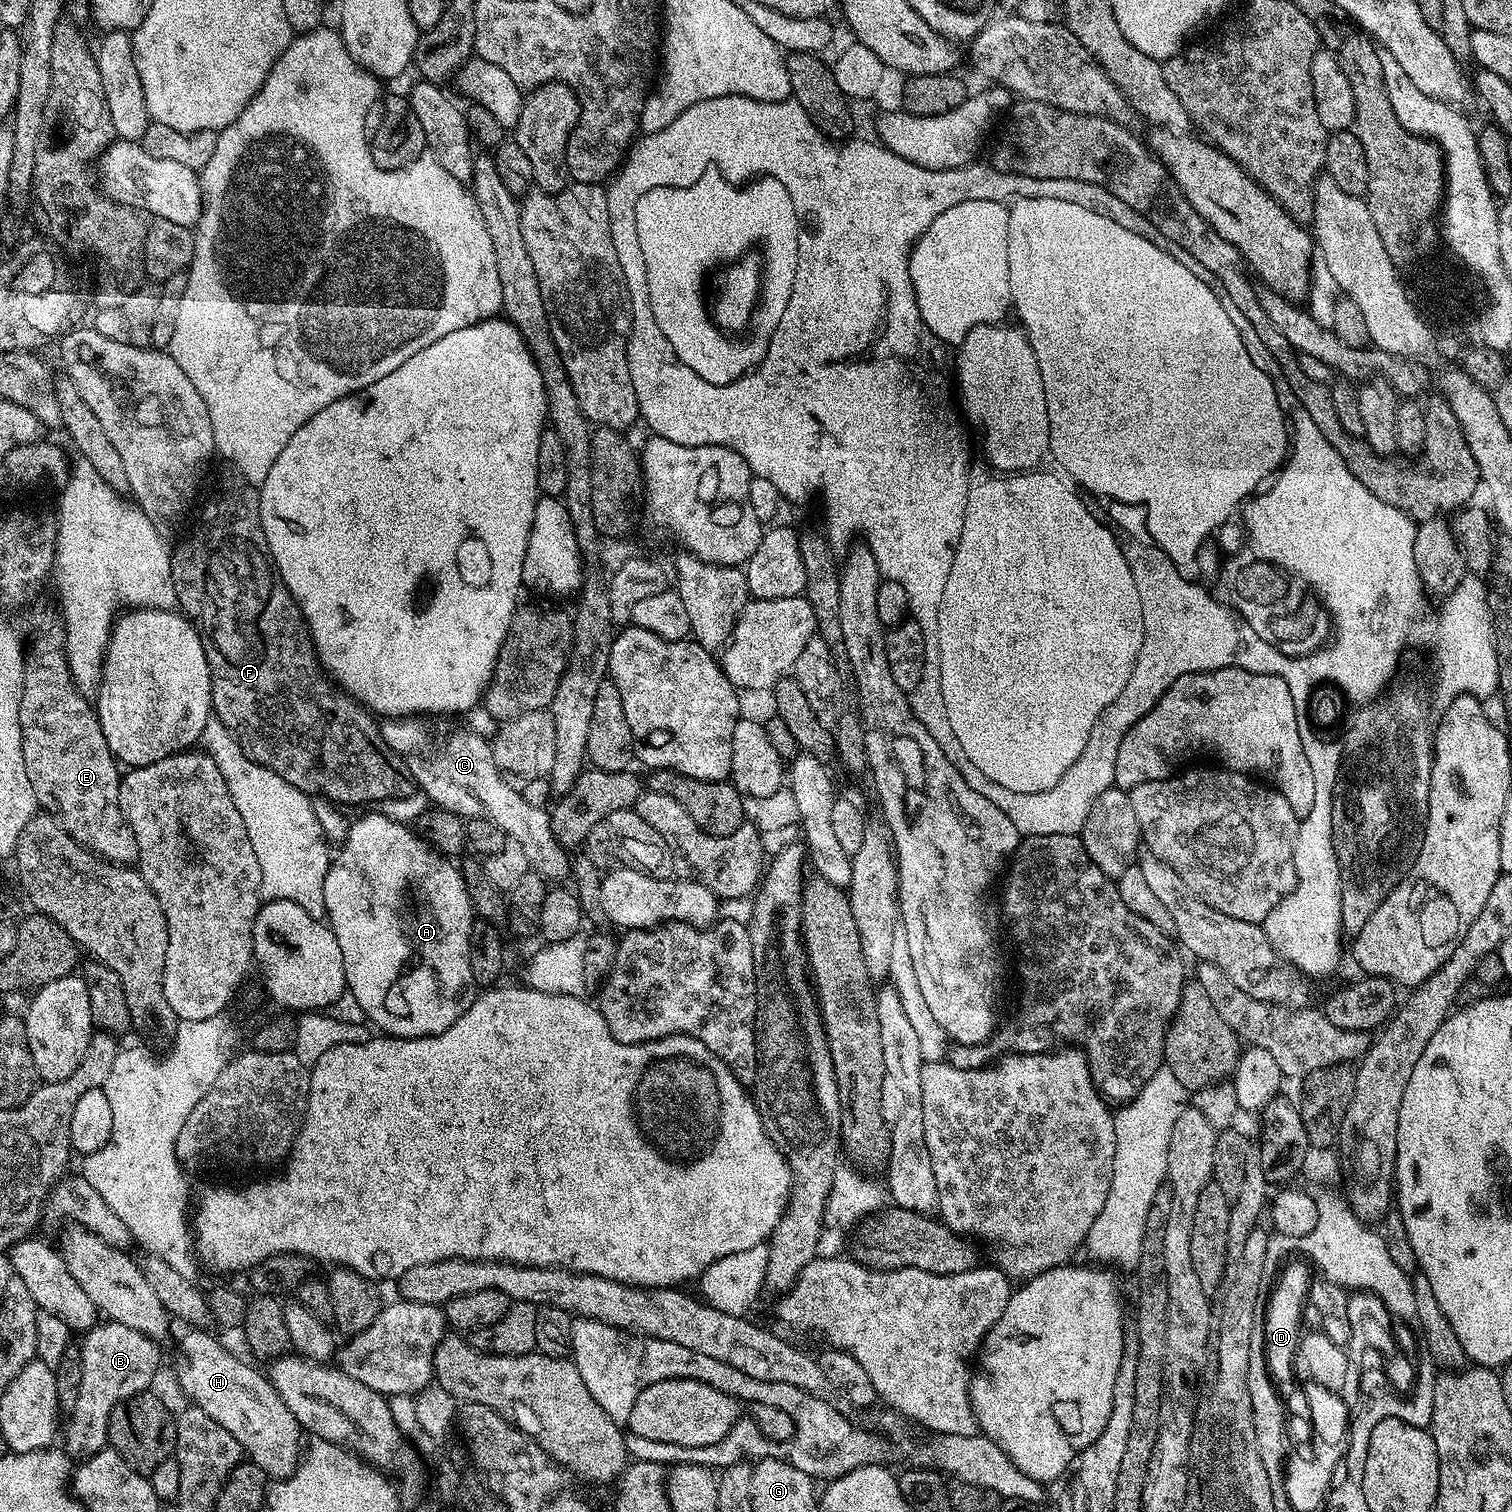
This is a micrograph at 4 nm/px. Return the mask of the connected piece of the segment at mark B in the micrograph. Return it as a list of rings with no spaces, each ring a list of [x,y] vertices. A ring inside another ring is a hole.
[[[116,1320],[98,1322],[83,1333],[80,1344],[82,1386],[78,1402],[67,1417],[68,1429],[63,1429],[62,1447],[69,1457],[87,1458],[98,1454],[108,1444],[110,1414],[118,1402],[153,1387],[152,1379],[160,1368],[160,1348],[145,1332],[122,1326]]]

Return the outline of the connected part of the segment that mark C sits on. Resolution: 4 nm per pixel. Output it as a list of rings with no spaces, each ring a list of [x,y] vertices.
[[[405,716],[388,718],[379,725],[380,737],[406,762],[415,787],[432,799],[437,808],[469,820],[494,822],[505,837],[514,839],[526,850],[531,871],[548,882],[560,882],[569,875],[570,856],[565,845],[552,833],[552,820],[543,807],[530,806],[521,789],[506,779],[494,762],[491,743],[463,723],[448,718]]]

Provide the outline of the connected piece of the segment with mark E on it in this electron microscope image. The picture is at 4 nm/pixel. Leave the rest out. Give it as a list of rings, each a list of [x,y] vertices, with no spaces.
[[[59,623],[48,624],[46,631],[52,635],[52,638],[41,638],[37,635],[33,639],[33,644],[27,645],[24,654],[24,689],[20,699],[20,733],[24,741],[22,742],[22,754],[24,755],[24,765],[26,766],[26,778],[30,778],[30,786],[34,786],[37,805],[49,816],[53,816],[67,832],[75,838],[84,848],[89,848],[97,856],[103,856],[106,860],[121,866],[132,866],[138,861],[138,838],[134,838],[134,830],[126,822],[126,818],[120,809],[118,802],[118,790],[120,789],[121,769],[118,767],[118,761],[113,756],[110,746],[106,746],[106,734],[102,734],[100,719],[96,717],[96,709],[90,703],[89,697],[81,692],[76,681],[72,679],[72,671],[68,665],[68,655],[64,652],[64,629]]]

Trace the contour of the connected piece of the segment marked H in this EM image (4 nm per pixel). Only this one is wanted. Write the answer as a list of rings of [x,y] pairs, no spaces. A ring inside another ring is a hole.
[[[188,1330],[184,1341],[180,1344],[180,1352],[184,1355],[184,1361],[180,1364],[180,1388],[189,1396],[195,1407],[206,1410],[218,1426],[230,1430],[234,1438],[238,1438],[243,1455],[251,1463],[258,1465],[260,1469],[273,1481],[285,1480],[299,1466],[302,1459],[302,1444],[300,1448],[300,1436],[302,1429],[294,1414],[282,1402],[282,1398],[274,1390],[271,1380],[263,1371],[251,1368],[244,1360],[238,1360],[228,1348],[218,1344],[208,1330]]]

